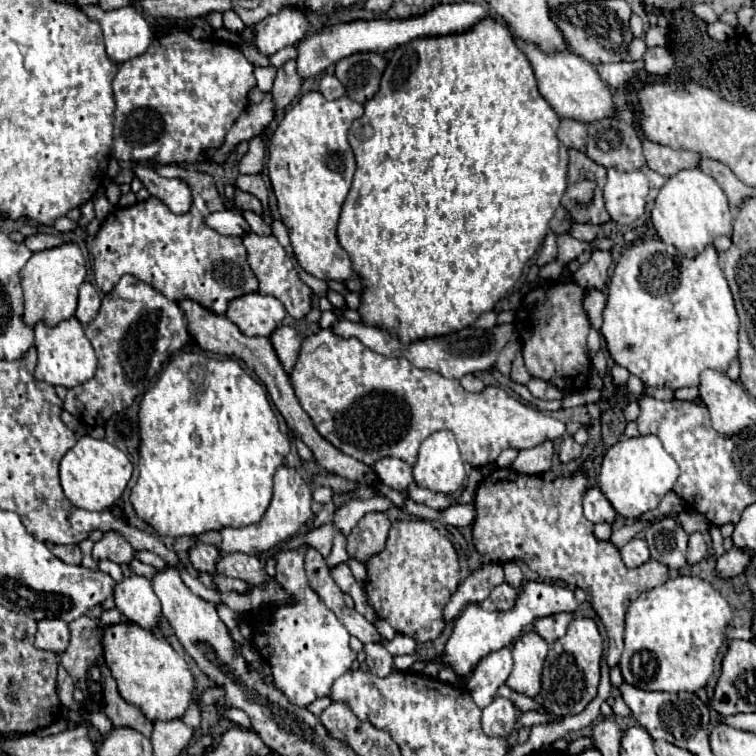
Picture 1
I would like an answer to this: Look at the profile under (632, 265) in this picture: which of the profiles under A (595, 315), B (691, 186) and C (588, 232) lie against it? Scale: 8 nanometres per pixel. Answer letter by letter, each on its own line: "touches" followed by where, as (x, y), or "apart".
A: touches (603, 310)
B: touches (678, 250)
C: apart

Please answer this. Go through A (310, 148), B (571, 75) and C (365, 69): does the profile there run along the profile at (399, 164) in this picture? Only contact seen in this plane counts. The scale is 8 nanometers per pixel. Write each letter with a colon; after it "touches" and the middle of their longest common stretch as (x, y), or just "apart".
A: touches (348, 192)
B: touches (536, 79)
C: touches (379, 83)

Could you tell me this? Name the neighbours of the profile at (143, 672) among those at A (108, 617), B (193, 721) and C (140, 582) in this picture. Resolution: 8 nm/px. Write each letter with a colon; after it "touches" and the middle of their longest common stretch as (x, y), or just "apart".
A: touches (112, 624)
B: touches (187, 709)
C: touches (140, 626)

